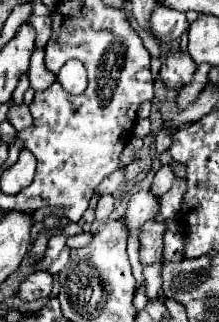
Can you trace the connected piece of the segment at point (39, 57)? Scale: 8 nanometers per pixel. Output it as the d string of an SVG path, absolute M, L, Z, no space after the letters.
M35 49L31 53L31 63L29 63L29 81L31 81L31 87L35 91L41 91L41 89L47 89L51 85L51 81L55 81L55 75L49 73L49 69L45 67L43 63L43 57L45 57L45 51L43 49Z

